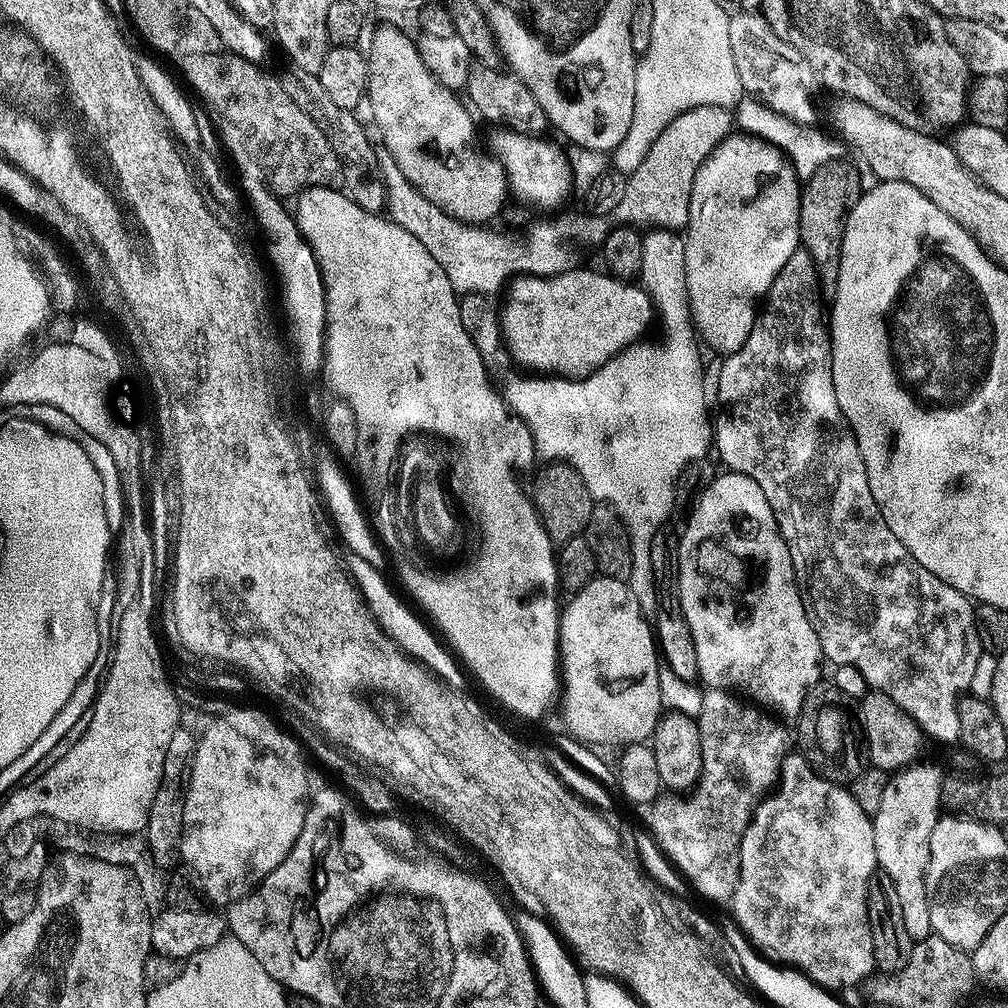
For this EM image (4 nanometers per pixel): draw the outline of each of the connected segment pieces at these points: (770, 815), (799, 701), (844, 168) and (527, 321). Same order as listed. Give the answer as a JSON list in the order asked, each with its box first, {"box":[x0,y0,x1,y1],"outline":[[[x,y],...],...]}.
[{"box":[730,754,878,990],"outline":[[[789,754],[784,757],[784,763],[782,765],[783,775],[788,776],[800,776],[797,780],[792,780],[784,789],[780,792],[780,797],[777,800],[771,800],[771,798],[765,798],[759,803],[757,803],[756,811],[752,817],[752,823],[748,825],[748,829],[744,831],[744,837],[740,843],[740,877],[736,883],[736,889],[732,895],[730,901],[730,907],[732,907],[732,912],[734,915],[735,923],[739,924],[741,932],[752,941],[753,945],[758,949],[761,956],[781,965],[790,968],[795,968],[797,972],[803,972],[804,975],[809,976],[815,984],[819,984],[821,988],[826,988],[829,990],[840,990],[836,988],[852,988],[855,986],[863,985],[864,981],[868,979],[869,976],[873,975],[874,969],[876,968],[876,963],[874,962],[874,942],[870,938],[870,922],[868,921],[868,883],[870,878],[878,870],[878,865],[876,862],[876,851],[874,850],[874,830],[872,829],[872,816],[869,813],[862,810],[862,806],[858,806],[858,802],[854,802],[851,791],[845,785],[835,784],[826,779],[826,777],[817,774],[815,771],[810,770],[810,765],[803,755],[796,756],[797,754]]]},{"box":[674,470,822,721],"outline":[[[724,470],[717,475],[714,482],[710,482],[710,486],[706,486],[706,490],[697,498],[687,516],[688,525],[685,526],[684,533],[680,536],[680,544],[678,540],[674,548],[674,595],[680,600],[680,612],[684,616],[690,638],[694,640],[696,671],[699,679],[701,681],[704,679],[708,683],[709,689],[739,694],[785,721],[795,721],[804,711],[804,701],[815,689],[812,687],[820,680],[822,653],[820,640],[814,634],[814,628],[804,609],[804,599],[800,596],[800,585],[796,582],[796,572],[792,569],[792,560],[789,558],[784,540],[780,537],[780,531],[776,526],[776,519],[770,510],[770,502],[766,498],[766,494],[762,494],[762,488],[754,482],[754,478],[746,478],[737,472]]]},{"box":[800,162,862,265],"outline":[[[833,162],[814,170],[814,174],[803,181],[800,193],[800,239],[803,247],[812,251],[811,259],[817,265],[835,265],[840,258],[840,243],[844,237],[844,224],[848,221],[848,213],[860,200],[862,195],[862,181],[857,169],[854,170],[847,162]]]},{"box":[499,268,654,380],"outline":[[[576,268],[566,272],[559,272],[556,276],[526,276],[521,275],[519,278],[513,279],[507,285],[506,293],[508,297],[504,300],[504,309],[499,309],[500,317],[500,333],[504,336],[505,349],[513,361],[517,360],[521,364],[521,369],[527,370],[532,374],[555,374],[560,378],[570,380],[583,380],[584,377],[597,372],[606,362],[610,362],[610,358],[614,358],[619,352],[624,352],[631,348],[633,344],[641,339],[640,336],[647,330],[651,324],[654,324],[654,309],[652,307],[652,297],[644,291],[643,287],[637,286],[635,283],[624,283],[622,280],[611,274],[605,274],[603,271],[591,272],[588,268]]]}]

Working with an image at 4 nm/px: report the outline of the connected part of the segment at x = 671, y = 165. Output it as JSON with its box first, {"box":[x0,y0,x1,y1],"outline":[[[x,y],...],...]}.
{"box":[615,106,733,230],"outline":[[[716,106],[691,108],[671,120],[666,130],[658,134],[642,166],[638,166],[638,170],[634,170],[627,177],[628,185],[622,202],[615,210],[615,219],[620,219],[617,221],[624,226],[645,224],[643,227],[648,230],[687,229],[694,174],[698,174],[698,166],[706,162],[706,158],[730,135],[733,128],[733,113],[729,109]]]}

